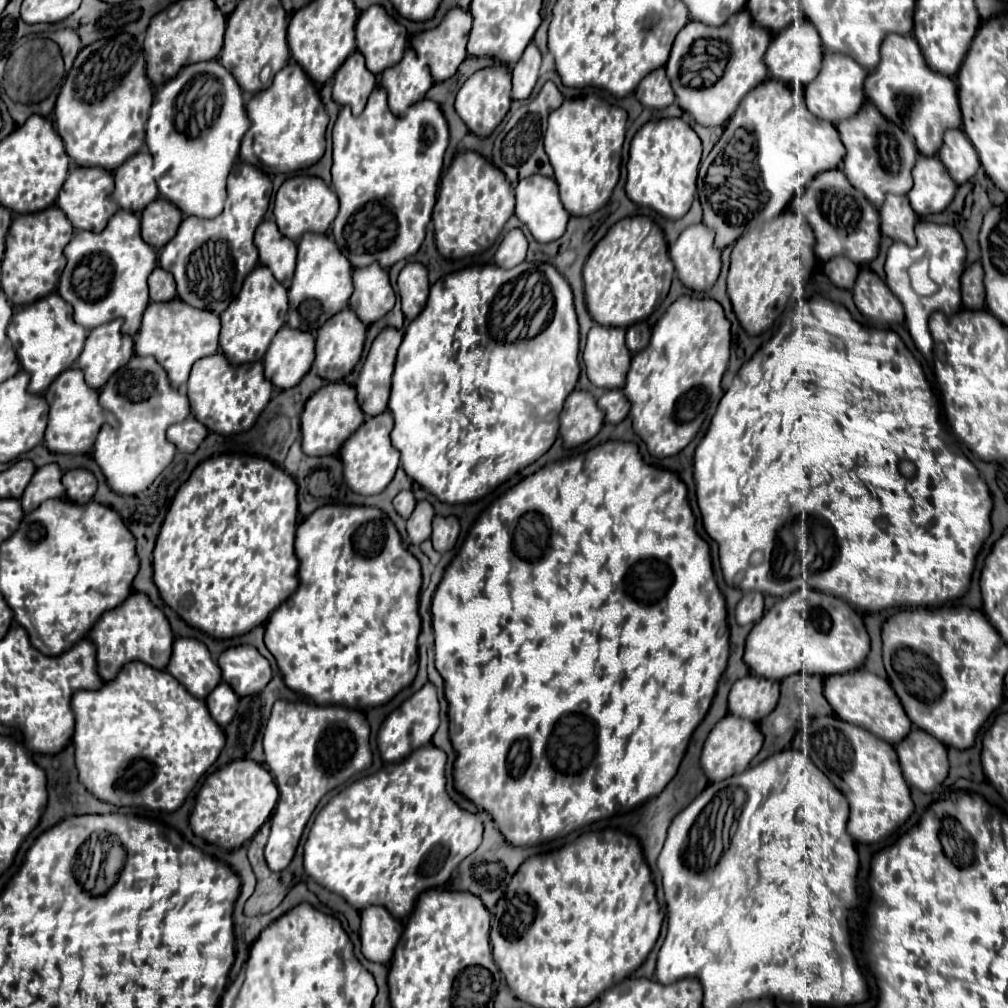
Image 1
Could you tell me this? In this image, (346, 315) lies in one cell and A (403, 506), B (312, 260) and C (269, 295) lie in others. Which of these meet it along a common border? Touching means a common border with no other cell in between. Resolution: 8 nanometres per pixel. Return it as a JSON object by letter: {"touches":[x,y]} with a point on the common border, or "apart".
{"A":"apart","B":{"touches":[330,317]},"C":"apart"}

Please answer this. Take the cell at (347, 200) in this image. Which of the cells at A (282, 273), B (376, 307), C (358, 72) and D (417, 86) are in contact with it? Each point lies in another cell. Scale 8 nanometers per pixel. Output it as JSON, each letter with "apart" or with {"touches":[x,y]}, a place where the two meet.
{"A":"apart","B":{"touches":[371,263]},"C":{"touches":[365,104]},"D":{"touches":[388,105]}}

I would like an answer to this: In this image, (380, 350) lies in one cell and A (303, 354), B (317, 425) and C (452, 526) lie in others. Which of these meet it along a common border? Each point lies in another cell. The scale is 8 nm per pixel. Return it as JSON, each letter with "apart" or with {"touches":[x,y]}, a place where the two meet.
{"A":"apart","B":{"touches":[359,403]},"C":"apart"}

